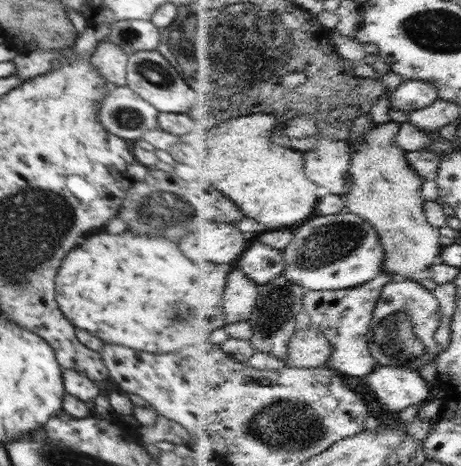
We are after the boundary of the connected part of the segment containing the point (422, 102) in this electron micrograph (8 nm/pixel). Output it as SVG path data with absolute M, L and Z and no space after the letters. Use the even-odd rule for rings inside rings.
M423 79L406 80L393 93L392 103L395 109L408 115L419 109L426 109L441 98L439 87L431 81Z

